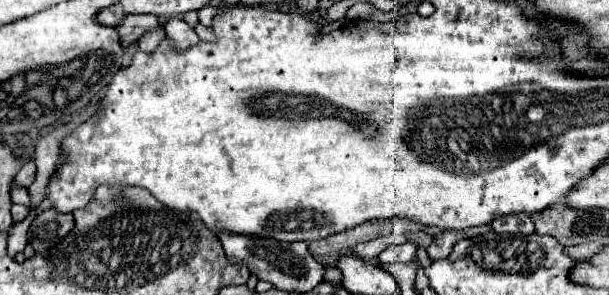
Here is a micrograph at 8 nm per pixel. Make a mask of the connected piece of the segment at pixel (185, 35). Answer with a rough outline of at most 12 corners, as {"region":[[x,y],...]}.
{"region":[[183,19],[165,23],[165,33],[179,45],[199,43],[199,37]]}

